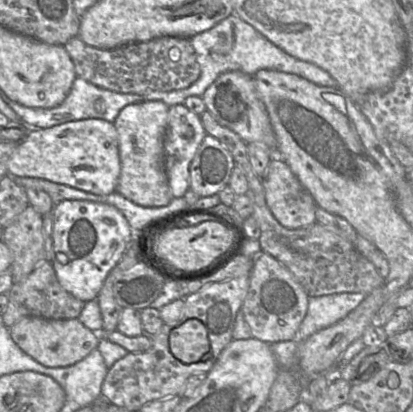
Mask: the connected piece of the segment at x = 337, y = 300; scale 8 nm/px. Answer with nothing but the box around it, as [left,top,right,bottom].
[298,293,366,340]

